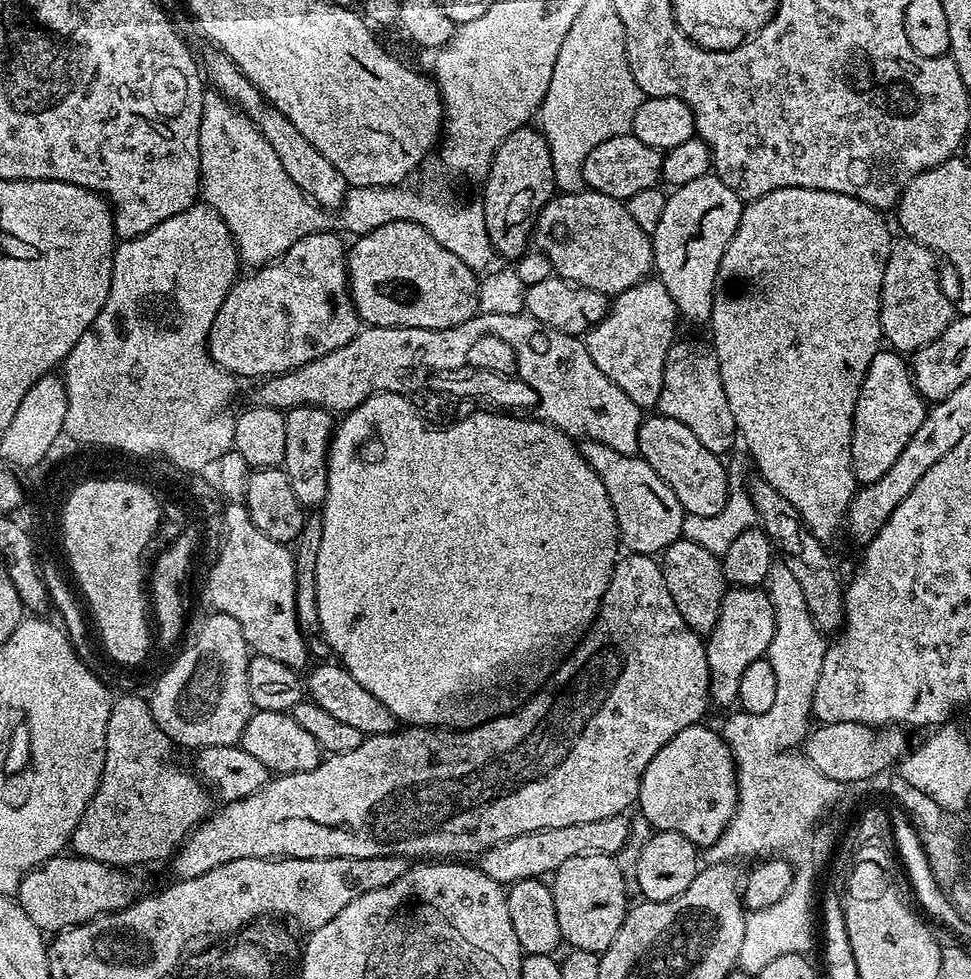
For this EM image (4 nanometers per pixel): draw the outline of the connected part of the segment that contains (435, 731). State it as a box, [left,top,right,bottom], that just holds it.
[171,552,710,880]

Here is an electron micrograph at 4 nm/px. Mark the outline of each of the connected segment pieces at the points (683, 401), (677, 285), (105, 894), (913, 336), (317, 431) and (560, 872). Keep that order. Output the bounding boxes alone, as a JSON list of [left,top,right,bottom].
[[658,339,738,454],[651,174,745,321],[18,856,141,934],[880,238,954,354],[282,408,334,510],[550,854,630,953]]

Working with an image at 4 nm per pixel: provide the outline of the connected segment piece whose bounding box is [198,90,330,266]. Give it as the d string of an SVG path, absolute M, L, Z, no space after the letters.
M215 90L204 93L200 143L202 200L224 219L245 265L263 266L279 260L298 238L329 231L329 213L321 208L286 174L274 146L232 101Z

